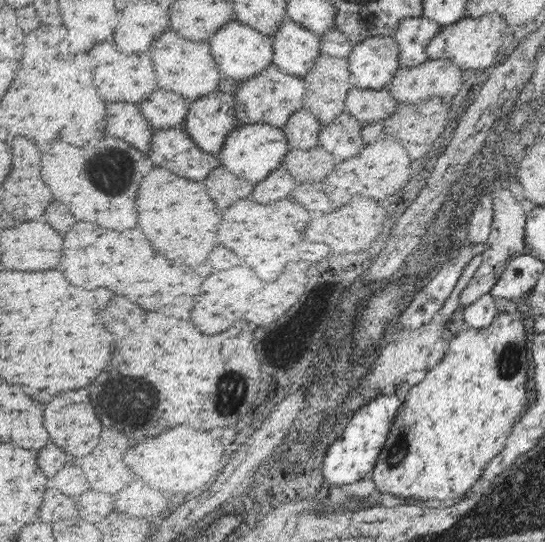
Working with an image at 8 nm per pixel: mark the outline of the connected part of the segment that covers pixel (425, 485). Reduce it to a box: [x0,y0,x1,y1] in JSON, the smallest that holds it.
[373,310,529,501]

